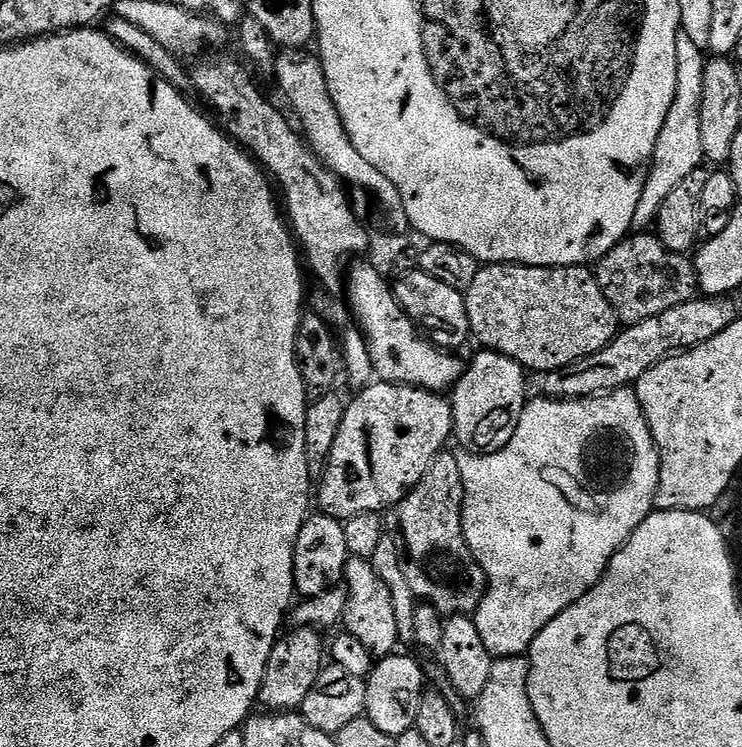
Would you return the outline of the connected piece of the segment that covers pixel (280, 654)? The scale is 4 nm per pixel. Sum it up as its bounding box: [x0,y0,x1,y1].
[259,626,326,713]

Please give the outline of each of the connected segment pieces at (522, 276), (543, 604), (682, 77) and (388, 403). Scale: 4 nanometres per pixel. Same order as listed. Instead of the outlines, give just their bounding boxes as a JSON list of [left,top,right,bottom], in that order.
[[464,264,618,374],[456,388,660,658],[632,29,706,234],[318,382,454,522]]

